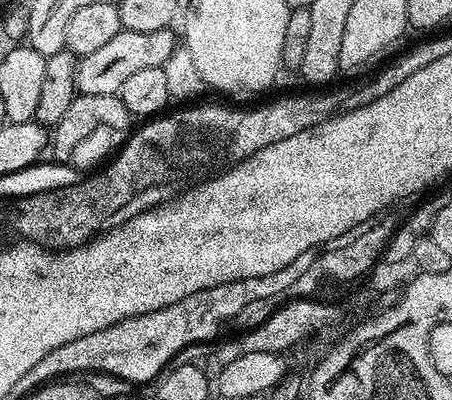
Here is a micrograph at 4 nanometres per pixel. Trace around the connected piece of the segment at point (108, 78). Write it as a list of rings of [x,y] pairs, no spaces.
[[[174,28],[161,31],[129,31],[120,29],[109,43],[104,43],[98,51],[78,58],[75,67],[75,87],[82,95],[116,95],[121,83],[129,79],[141,67],[163,67],[177,47]]]

